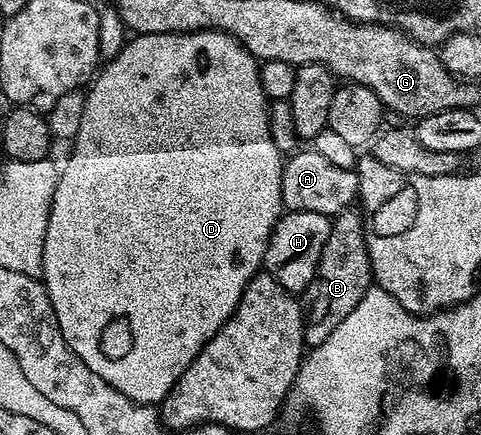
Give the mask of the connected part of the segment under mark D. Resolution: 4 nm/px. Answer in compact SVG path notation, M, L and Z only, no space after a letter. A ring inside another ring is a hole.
M188 31L182 35L137 35L130 38L124 49L96 72L95 78L88 84L84 96L85 104L83 105L83 118L79 120L79 133L71 140L73 152L70 153L69 160L60 168L59 185L55 185L55 197L51 201L51 217L47 221L47 237L43 241L41 275L47 293L51 297L51 305L55 309L59 329L63 333L63 341L67 341L67 345L76 353L79 361L83 361L83 365L87 365L87 369L91 369L91 373L99 373L99 377L103 377L103 381L107 381L107 385L111 385L115 389L119 389L119 393L131 397L131 401L160 405L167 397L167 393L171 393L175 381L179 381L179 377L183 377L183 373L189 368L191 361L195 361L197 354L205 348L207 341L211 341L211 337L215 337L215 333L219 333L219 329L228 321L231 313L235 313L235 309L243 297L243 289L247 289L249 282L262 270L267 241L283 214L281 201L283 152L275 145L275 141L271 141L269 132L270 100L266 99L263 93L258 60L254 59L251 52L242 47L236 39L224 35L222 31Z

